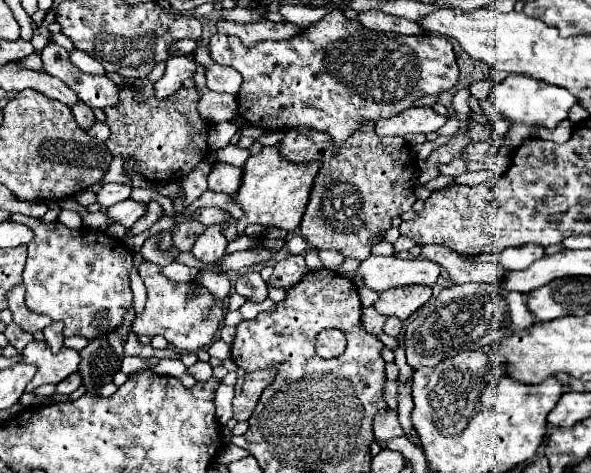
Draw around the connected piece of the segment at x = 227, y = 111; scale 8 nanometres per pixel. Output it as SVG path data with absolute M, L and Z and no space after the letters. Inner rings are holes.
M196 63L196 87L202 93L200 103L198 103L198 111L200 115L204 115L204 119L208 119L210 123L222 123L228 119L236 119L238 117L238 103L234 95L222 95L216 91L208 91L206 87L206 79L204 79L204 65Z

